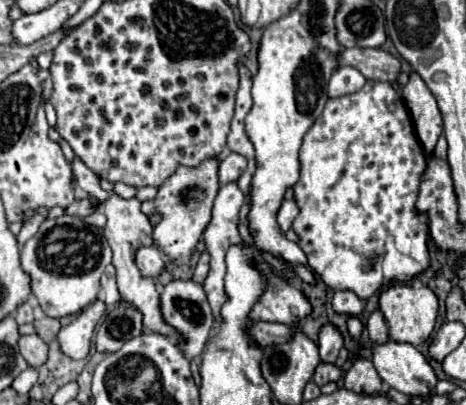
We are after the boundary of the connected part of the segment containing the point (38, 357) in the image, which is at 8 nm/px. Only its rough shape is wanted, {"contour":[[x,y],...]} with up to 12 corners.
{"contour":[[38,334],[20,336],[18,348],[34,368],[48,358]]}

